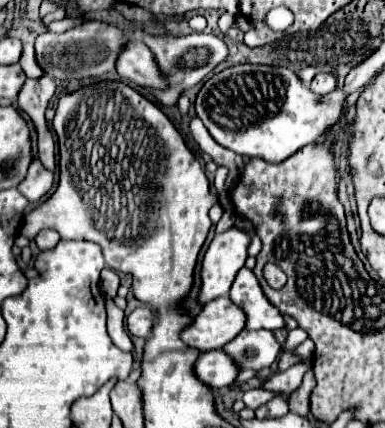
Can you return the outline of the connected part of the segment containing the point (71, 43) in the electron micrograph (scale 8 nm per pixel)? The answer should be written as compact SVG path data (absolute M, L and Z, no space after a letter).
M87 21L79 27L73 27L65 33L41 33L35 43L35 53L39 65L45 69L45 73L53 75L55 79L99 79L105 73L115 69L115 61L127 41L135 33L127 33L115 25L105 25L101 21Z

